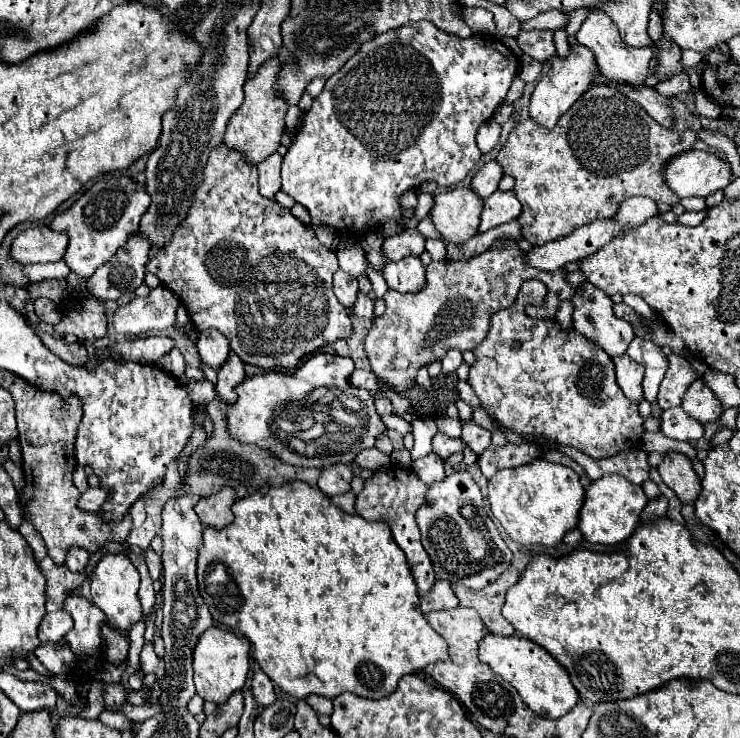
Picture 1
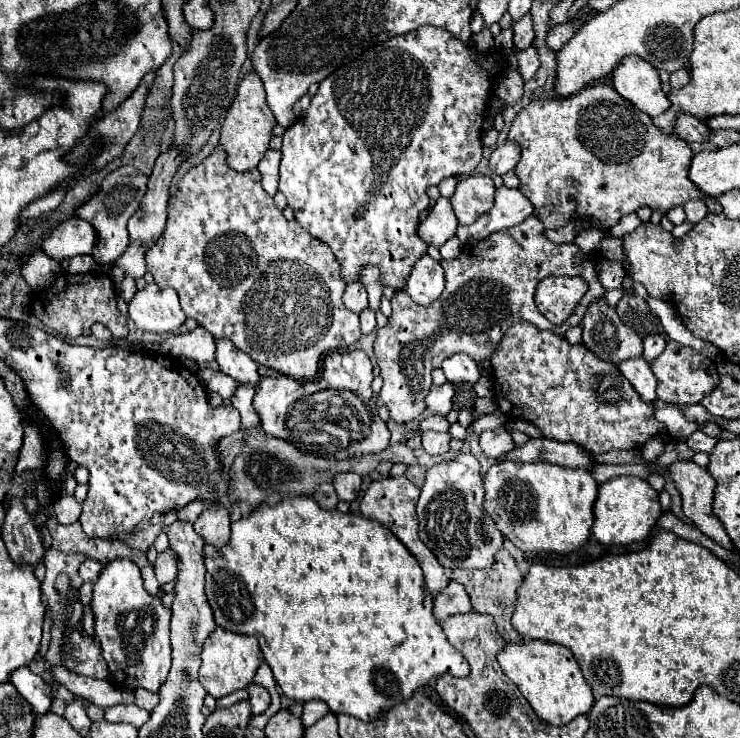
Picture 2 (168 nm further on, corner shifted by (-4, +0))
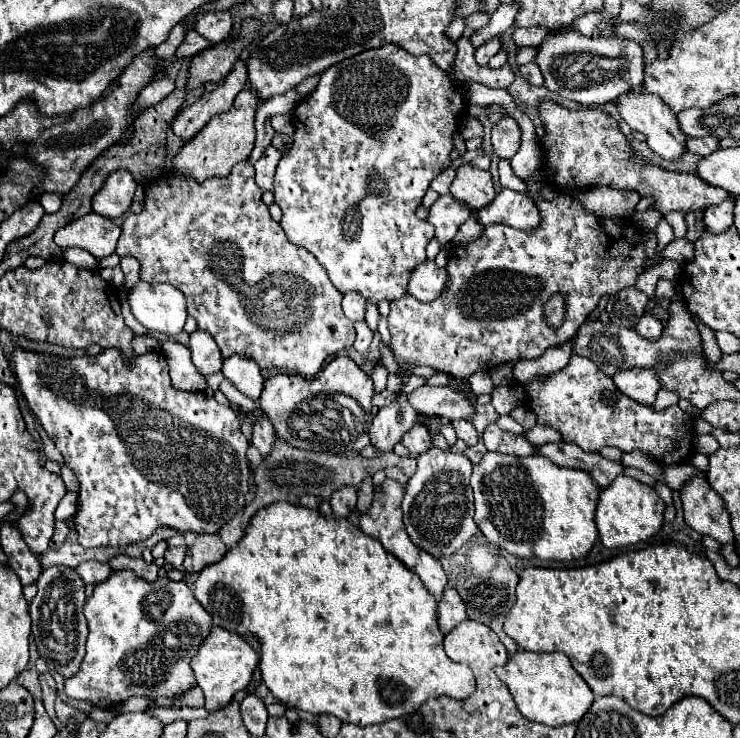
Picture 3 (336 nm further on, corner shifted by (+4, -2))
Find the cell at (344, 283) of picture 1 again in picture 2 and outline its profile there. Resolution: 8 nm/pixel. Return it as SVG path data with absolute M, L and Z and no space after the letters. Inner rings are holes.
M361 282L347 284L347 290L343 294L343 304L355 314L359 314L363 308L367 308L367 290L365 290L365 286Z

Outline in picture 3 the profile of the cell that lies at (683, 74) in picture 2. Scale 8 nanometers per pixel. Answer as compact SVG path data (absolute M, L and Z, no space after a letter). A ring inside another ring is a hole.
M620 22L615 27L616 36L621 39L633 40L640 43L643 47L644 64L651 64L654 62L656 51L656 44L652 39L652 35L648 33L643 27L636 22Z

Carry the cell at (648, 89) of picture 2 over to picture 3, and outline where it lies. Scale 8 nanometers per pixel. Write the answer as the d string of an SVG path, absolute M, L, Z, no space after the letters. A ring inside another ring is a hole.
M627 94L627 96L621 96L619 98L619 112L623 116L623 120L631 126L631 130L639 130L641 134L645 134L645 142L649 144L649 148L659 154L661 158L665 160L681 160L683 152L687 150L685 148L685 142L687 142L687 136L685 132L679 128L679 122L677 122L677 116L675 112L663 104L657 96L651 96L651 94Z

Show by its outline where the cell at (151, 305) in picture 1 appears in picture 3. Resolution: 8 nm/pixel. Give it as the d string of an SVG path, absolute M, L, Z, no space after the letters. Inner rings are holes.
M139 282L129 294L133 316L149 332L165 332L177 336L183 332L187 320L185 296L171 284L145 284Z

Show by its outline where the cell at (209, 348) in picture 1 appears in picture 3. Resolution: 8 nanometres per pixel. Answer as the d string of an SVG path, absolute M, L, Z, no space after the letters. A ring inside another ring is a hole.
M231 356L223 362L223 374L239 392L249 396L251 400L259 400L265 388L265 378L257 362L251 360L251 356Z

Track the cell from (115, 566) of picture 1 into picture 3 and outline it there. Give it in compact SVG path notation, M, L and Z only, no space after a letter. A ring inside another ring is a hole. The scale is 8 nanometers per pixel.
M115 570L109 580L97 584L93 596L87 598L85 616L89 622L87 654L81 662L81 670L75 676L65 678L65 694L69 698L87 700L93 706L107 708L131 696L183 696L197 686L189 662L197 654L203 640L209 636L213 622L211 614L197 602L191 586L185 580L175 582L165 576L155 582L147 582L131 570Z

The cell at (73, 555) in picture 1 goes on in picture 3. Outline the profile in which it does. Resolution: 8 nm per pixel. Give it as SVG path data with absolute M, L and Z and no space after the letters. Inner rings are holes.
M83 562L75 568L85 584L99 584L105 582L111 576L111 566L103 562Z

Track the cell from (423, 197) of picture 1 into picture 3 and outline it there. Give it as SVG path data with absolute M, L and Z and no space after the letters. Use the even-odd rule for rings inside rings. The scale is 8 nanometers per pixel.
M445 194L445 196L439 196L437 202L431 206L427 220L435 224L435 238L441 244L447 244L453 240L459 224L463 224L467 216L471 216L469 206L461 200L455 200L451 194Z

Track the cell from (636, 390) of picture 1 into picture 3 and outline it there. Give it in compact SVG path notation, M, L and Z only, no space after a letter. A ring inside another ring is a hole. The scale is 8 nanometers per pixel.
M631 368L615 374L613 378L619 392L629 396L631 400L651 406L655 402L655 394L661 388L657 372L651 372L647 368Z

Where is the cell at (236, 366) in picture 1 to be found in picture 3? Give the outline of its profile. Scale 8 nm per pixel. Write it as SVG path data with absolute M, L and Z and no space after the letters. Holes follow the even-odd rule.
M259 418L253 426L253 438L251 444L261 452L263 458L267 458L273 452L273 446L277 442L277 434L273 424L267 418Z

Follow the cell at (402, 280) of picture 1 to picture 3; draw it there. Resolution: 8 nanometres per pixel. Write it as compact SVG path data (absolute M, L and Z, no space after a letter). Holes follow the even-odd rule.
M423 262L415 268L409 280L409 294L415 296L419 302L433 302L445 290L449 274L445 268L439 268L435 262Z

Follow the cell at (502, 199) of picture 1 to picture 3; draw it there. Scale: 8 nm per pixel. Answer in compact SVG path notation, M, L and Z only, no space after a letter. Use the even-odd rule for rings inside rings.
M503 188L491 204L479 210L479 218L485 226L507 224L519 230L533 230L541 226L541 214L535 202L527 194L509 188Z

